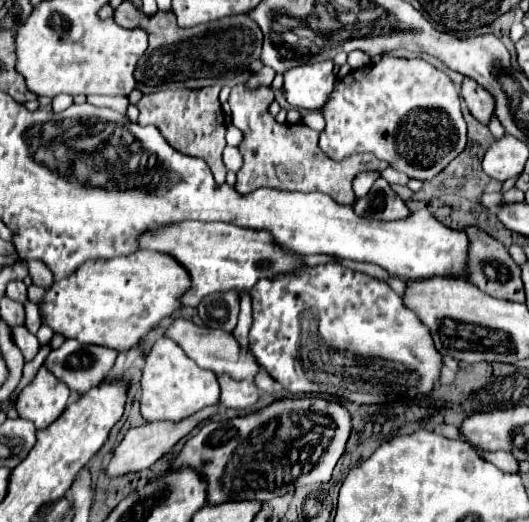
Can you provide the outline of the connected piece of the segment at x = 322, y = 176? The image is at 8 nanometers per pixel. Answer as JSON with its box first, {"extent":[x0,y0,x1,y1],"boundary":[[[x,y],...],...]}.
{"extent":[229,84,389,204],"boundary":[[[237,84],[231,90],[229,106],[231,118],[237,128],[243,130],[245,138],[239,146],[243,154],[243,166],[237,172],[237,186],[241,194],[249,194],[257,188],[269,186],[277,190],[291,190],[291,192],[323,192],[331,196],[339,204],[353,204],[353,178],[363,170],[385,170],[389,164],[377,160],[373,154],[355,154],[347,156],[341,162],[335,162],[319,150],[319,132],[311,130],[305,124],[289,124],[277,122],[269,114],[269,105],[273,102],[271,86],[247,88],[245,84]]]}

